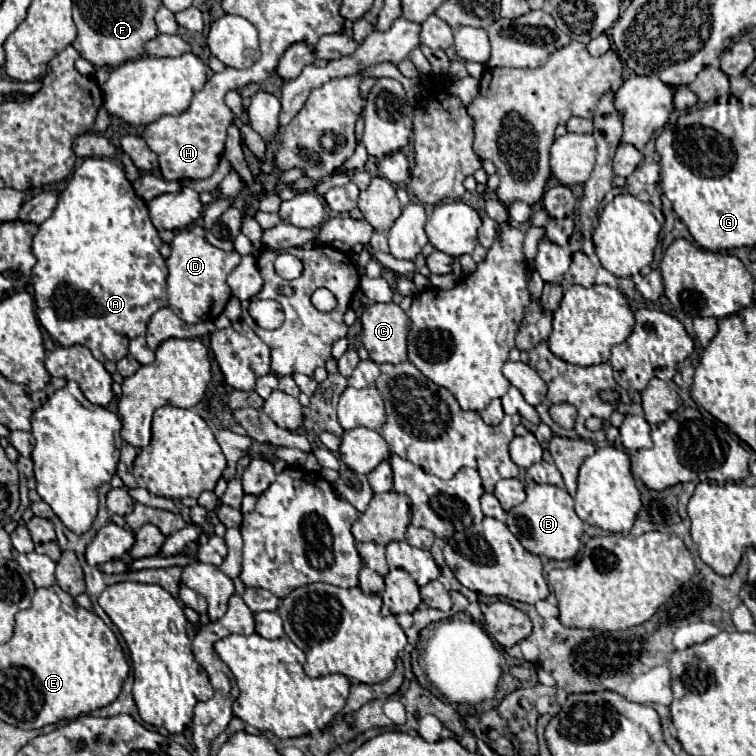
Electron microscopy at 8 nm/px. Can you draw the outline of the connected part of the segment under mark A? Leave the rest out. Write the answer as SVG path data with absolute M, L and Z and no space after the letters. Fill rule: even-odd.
M86 158L78 168L74 168L66 188L60 192L58 196L58 204L54 208L54 212L50 214L50 218L46 218L40 226L38 232L34 236L32 242L32 254L36 256L36 266L32 268L32 284L34 284L34 300L36 300L36 316L40 320L40 324L46 328L46 332L62 346L74 346L74 344L82 344L86 348L92 350L92 354L96 356L96 360L100 362L118 362L120 358L128 356L128 342L136 336L146 336L146 326L150 316L158 310L168 306L168 294L166 294L166 276L168 276L168 268L164 258L160 256L160 236L158 230L154 228L154 224L150 222L148 216L148 208L146 202L140 200L134 190L130 180L126 178L124 170L110 158Z

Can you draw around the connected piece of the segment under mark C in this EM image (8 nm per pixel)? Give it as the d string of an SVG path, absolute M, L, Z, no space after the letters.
M372 304L366 306L362 316L362 346L368 350L376 364L398 364L406 356L406 336L410 320L406 312L394 304Z

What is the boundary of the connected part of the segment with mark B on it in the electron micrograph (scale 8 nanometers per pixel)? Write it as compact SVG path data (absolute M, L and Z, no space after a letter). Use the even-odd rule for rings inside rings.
M528 484L526 500L508 512L506 520L510 532L520 540L520 544L538 556L546 556L550 560L570 560L580 550L580 538L584 534L584 522L574 512L572 496L550 484Z

